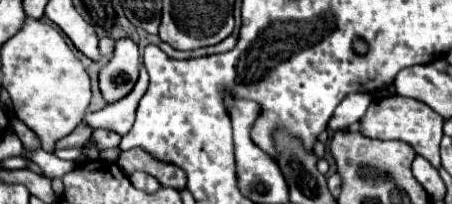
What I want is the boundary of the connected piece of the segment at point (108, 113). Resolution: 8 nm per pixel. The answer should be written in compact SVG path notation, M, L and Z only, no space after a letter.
M141 68L139 80L137 80L135 88L131 90L131 94L127 94L123 100L119 100L115 104L105 106L99 112L87 114L85 122L91 128L105 128L105 130L115 130L119 134L127 134L135 122L135 110L137 110L137 104L139 104L141 96L145 94L147 86L149 86L149 76L147 76L147 70Z

